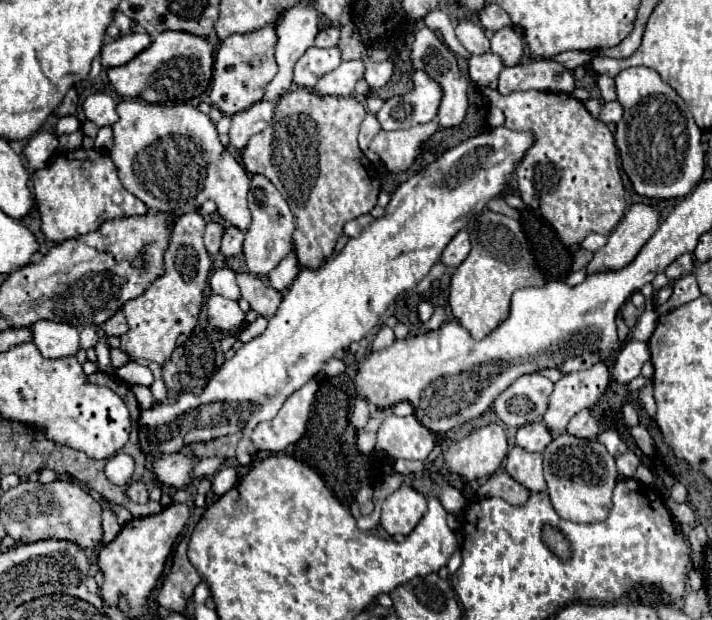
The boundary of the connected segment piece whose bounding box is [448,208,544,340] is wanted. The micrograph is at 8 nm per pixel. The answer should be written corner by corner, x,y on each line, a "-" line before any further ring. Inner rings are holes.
484,208
470,220
468,232
472,250
452,274
448,306
456,320
468,332
472,332
476,340
480,340
488,336
488,332
492,332
492,328
496,328
504,316
508,316
508,304
514,290
524,286
542,286
544,278
534,266
526,236
518,220

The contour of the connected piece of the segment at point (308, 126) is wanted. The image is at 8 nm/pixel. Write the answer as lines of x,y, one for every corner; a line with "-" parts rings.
296,88
286,92
276,108
274,120
258,134
254,134
244,148
244,168
252,174
264,174
286,198
294,214
294,248
304,268
318,268
326,256
334,252
334,244
342,234
348,220
368,214
376,206
380,193
380,181
372,162
358,148
358,130
366,116
366,108
360,100
348,96
320,98
312,90

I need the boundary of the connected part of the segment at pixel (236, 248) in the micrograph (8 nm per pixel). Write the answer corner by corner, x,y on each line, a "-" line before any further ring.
226,226
224,236
222,236
222,248
220,252
228,256
240,256
242,254
242,244
244,244
244,232
240,232
236,226

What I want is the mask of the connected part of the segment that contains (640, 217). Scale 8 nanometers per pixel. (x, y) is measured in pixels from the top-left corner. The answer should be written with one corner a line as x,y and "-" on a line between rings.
632,204
628,214
608,236
608,244
600,248
588,262
588,274
600,270
618,270
630,264
646,240
656,232
658,220
658,206

